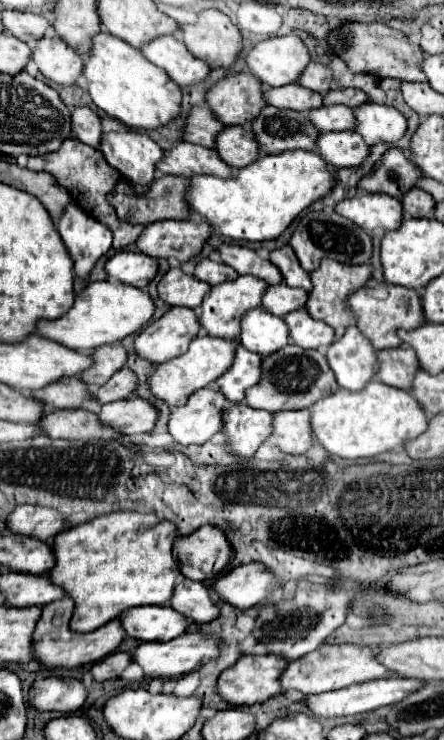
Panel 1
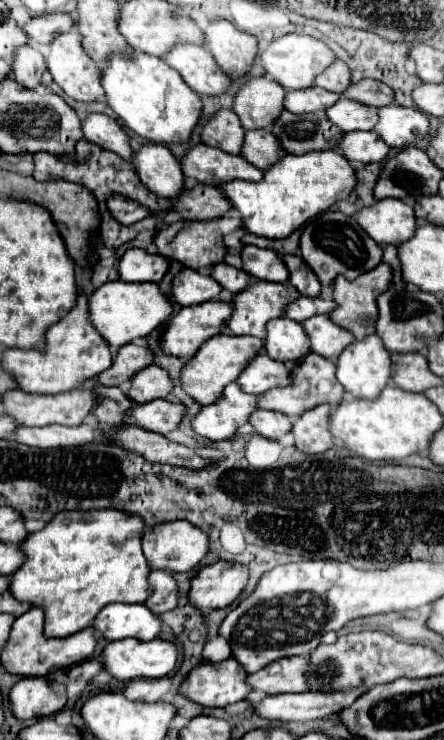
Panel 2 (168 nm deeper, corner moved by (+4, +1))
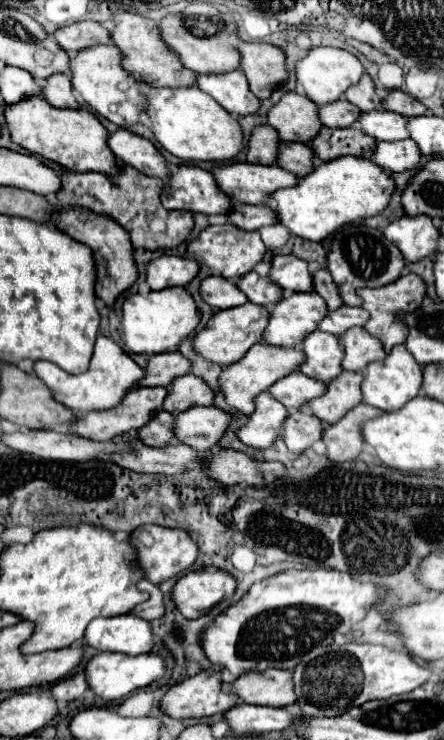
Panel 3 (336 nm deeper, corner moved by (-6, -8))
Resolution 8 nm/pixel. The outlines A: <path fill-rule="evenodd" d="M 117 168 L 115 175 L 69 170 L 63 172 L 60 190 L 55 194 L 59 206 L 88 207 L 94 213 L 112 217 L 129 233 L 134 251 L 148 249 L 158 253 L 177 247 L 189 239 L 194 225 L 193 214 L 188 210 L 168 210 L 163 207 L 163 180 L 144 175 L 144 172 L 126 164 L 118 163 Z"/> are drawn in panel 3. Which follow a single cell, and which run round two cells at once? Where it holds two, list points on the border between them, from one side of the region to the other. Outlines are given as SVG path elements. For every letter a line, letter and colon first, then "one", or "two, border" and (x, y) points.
A: one

